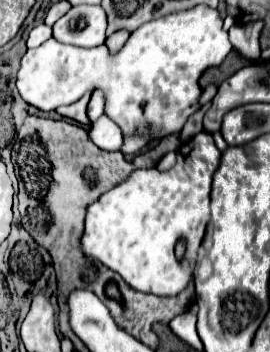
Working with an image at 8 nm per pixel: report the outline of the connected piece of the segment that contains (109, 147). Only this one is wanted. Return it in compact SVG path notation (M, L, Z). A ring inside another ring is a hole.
M102 115L96 123L92 123L88 135L90 135L92 143L104 151L120 151L124 145L124 137L122 137L120 127L112 119L108 119L106 115Z

